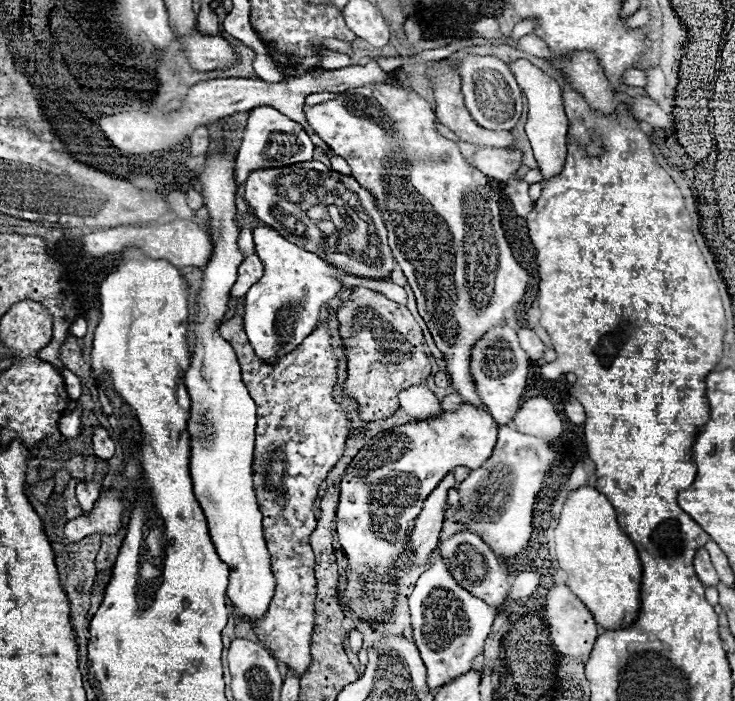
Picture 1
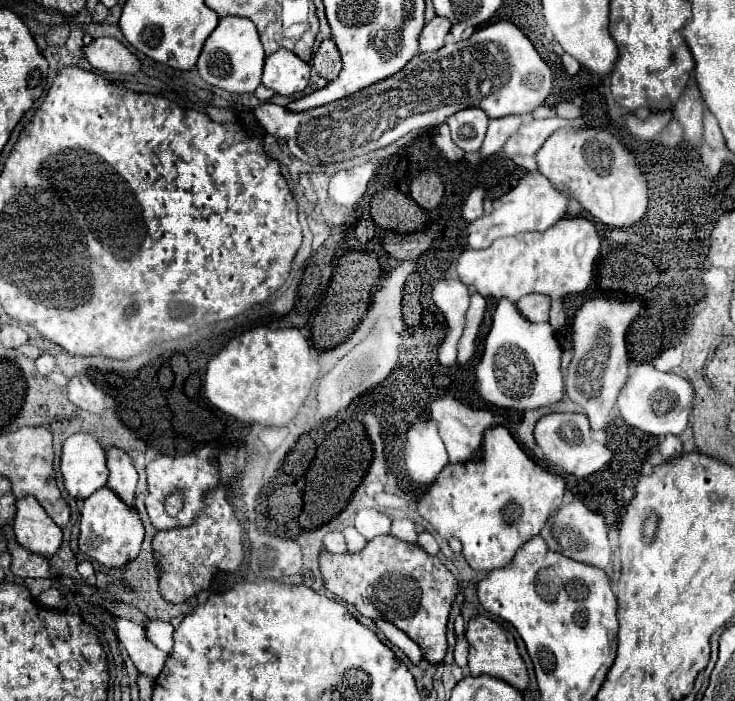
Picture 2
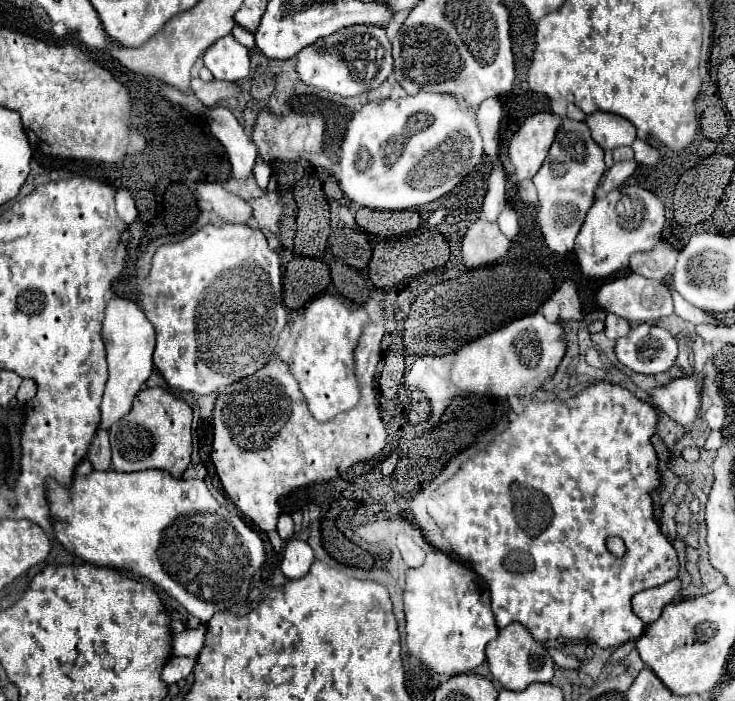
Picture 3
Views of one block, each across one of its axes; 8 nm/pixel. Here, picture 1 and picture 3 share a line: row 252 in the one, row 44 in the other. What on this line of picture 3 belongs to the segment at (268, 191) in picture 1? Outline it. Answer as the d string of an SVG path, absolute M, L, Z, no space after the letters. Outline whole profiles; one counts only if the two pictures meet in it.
M350 26L324 40L318 40L310 50L296 56L296 72L308 86L322 88L340 96L356 96L378 88L384 76L392 70L392 44L384 28Z

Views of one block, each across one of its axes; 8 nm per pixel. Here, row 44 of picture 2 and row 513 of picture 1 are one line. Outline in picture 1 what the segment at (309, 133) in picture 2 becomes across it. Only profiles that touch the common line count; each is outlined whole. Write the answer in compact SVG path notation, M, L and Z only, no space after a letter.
M498 426L498 440L492 458L460 482L460 506L446 508L446 518L454 518L454 522L464 524L460 530L478 534L498 558L506 560L520 554L532 534L532 510L536 496L542 490L546 476L552 472L554 460L556 450L550 442L520 434L510 426Z

